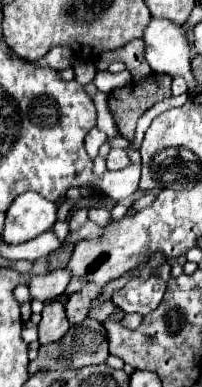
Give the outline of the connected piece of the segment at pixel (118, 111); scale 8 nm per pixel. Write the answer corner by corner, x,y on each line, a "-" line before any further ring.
151,74
141,82
129,82
109,94
109,110
115,118
119,134
133,142
137,120
155,102
171,96
171,76

